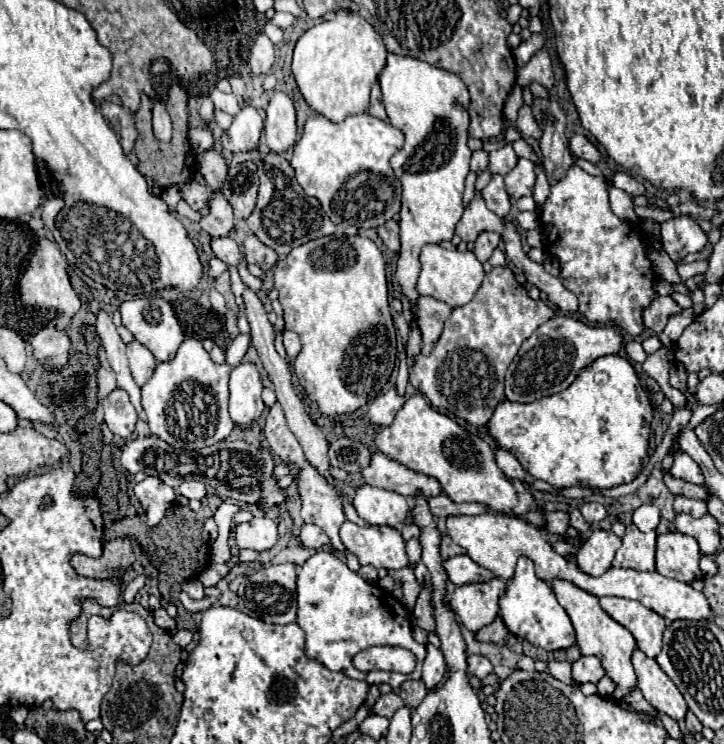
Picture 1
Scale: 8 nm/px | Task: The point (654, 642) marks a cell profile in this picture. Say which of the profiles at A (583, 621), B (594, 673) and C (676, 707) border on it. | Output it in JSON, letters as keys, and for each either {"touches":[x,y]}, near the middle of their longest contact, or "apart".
{"A":{"touches":[617,622]},"B":"apart","C":{"touches":[645,654]}}

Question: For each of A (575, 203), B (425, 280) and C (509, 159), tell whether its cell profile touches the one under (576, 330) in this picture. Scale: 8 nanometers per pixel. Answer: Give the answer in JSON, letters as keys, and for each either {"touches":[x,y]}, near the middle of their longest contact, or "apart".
{"A":{"touches":[606,325]},"B":"apart","C":"apart"}

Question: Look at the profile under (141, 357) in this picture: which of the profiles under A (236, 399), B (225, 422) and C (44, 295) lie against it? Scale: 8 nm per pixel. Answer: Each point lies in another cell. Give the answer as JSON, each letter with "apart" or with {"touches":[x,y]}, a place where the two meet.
{"A":"apart","B":{"touches":[150,376]},"C":"apart"}

